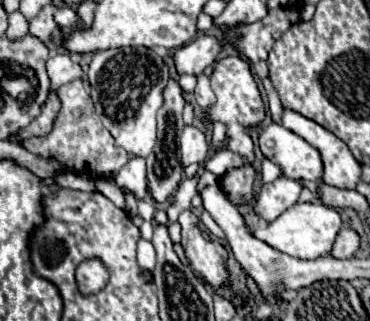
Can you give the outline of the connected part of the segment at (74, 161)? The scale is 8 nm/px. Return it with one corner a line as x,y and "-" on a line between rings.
76,79
72,83
66,83
58,89
58,97
62,103
62,109
54,121
54,129
46,137
38,139
28,139
22,143
30,153
42,155
46,159
56,159
64,165
68,171
78,171
84,173
84,165
94,173
102,177
112,177
124,163
128,163
130,155
122,147
116,147
112,135
108,129
100,123
100,117
94,113
94,103
84,87
82,79

